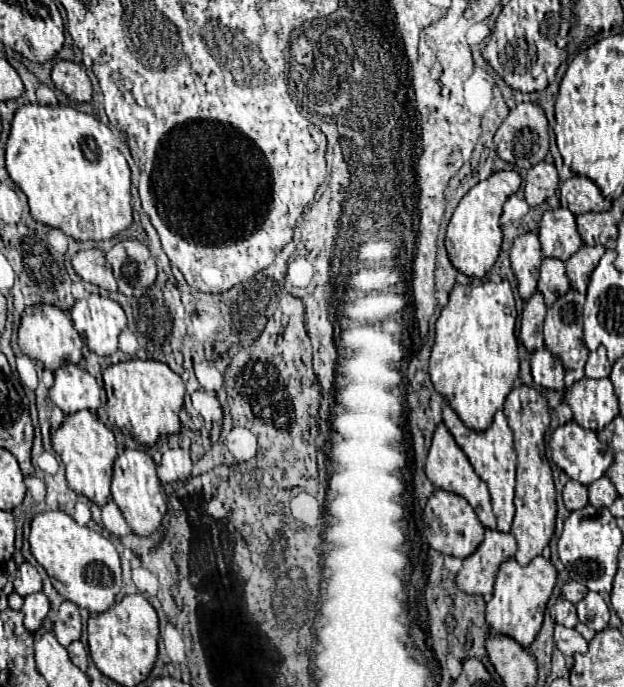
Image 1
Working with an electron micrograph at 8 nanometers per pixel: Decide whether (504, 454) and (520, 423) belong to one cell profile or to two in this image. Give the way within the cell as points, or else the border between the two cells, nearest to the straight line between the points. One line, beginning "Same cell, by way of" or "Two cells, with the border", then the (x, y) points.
Two cells, with the border (502, 410), (511, 428), (514, 437), (514, 448), (517, 452), (516, 487), (514, 492), (516, 511), (510, 532)

